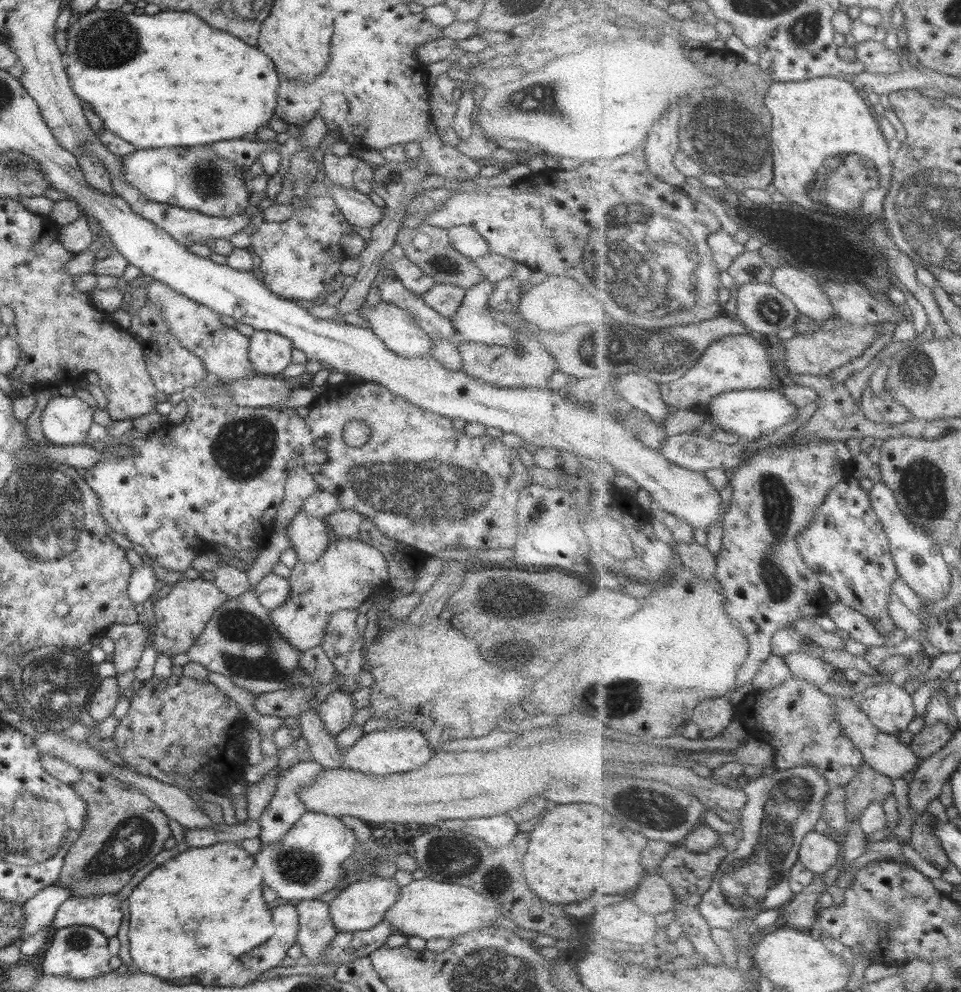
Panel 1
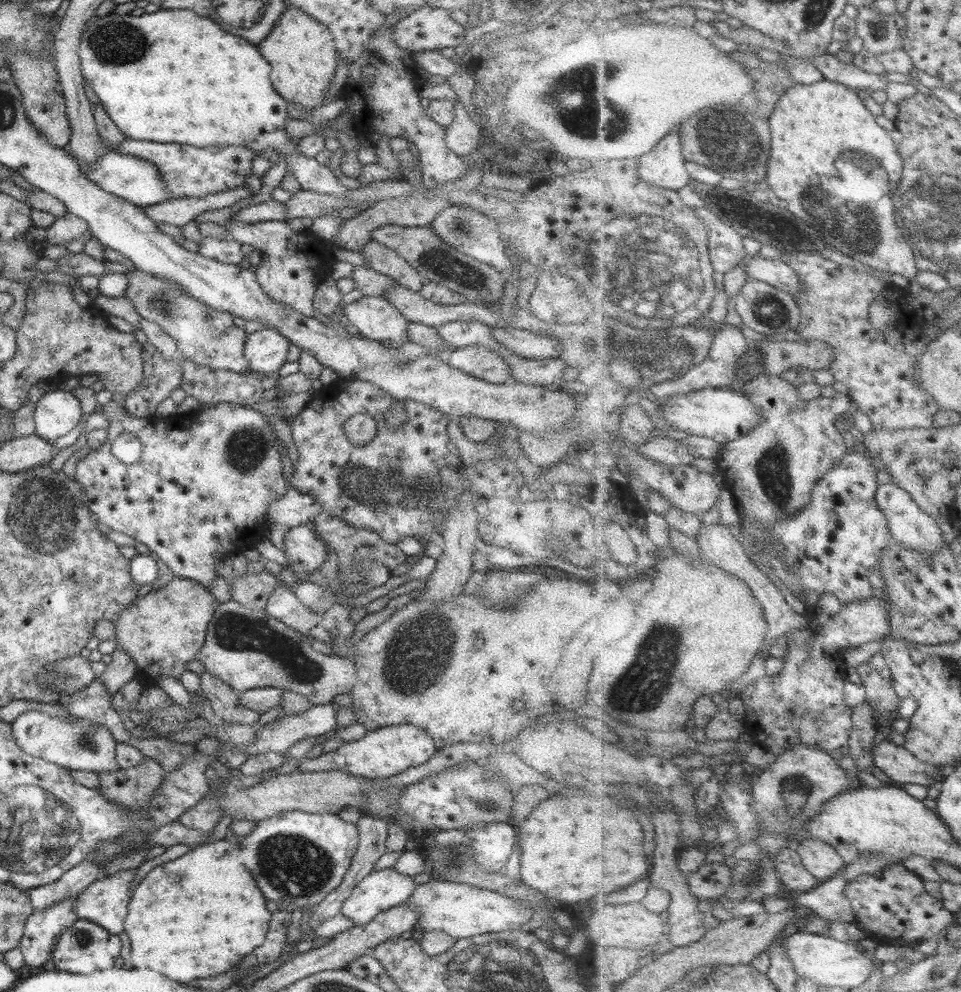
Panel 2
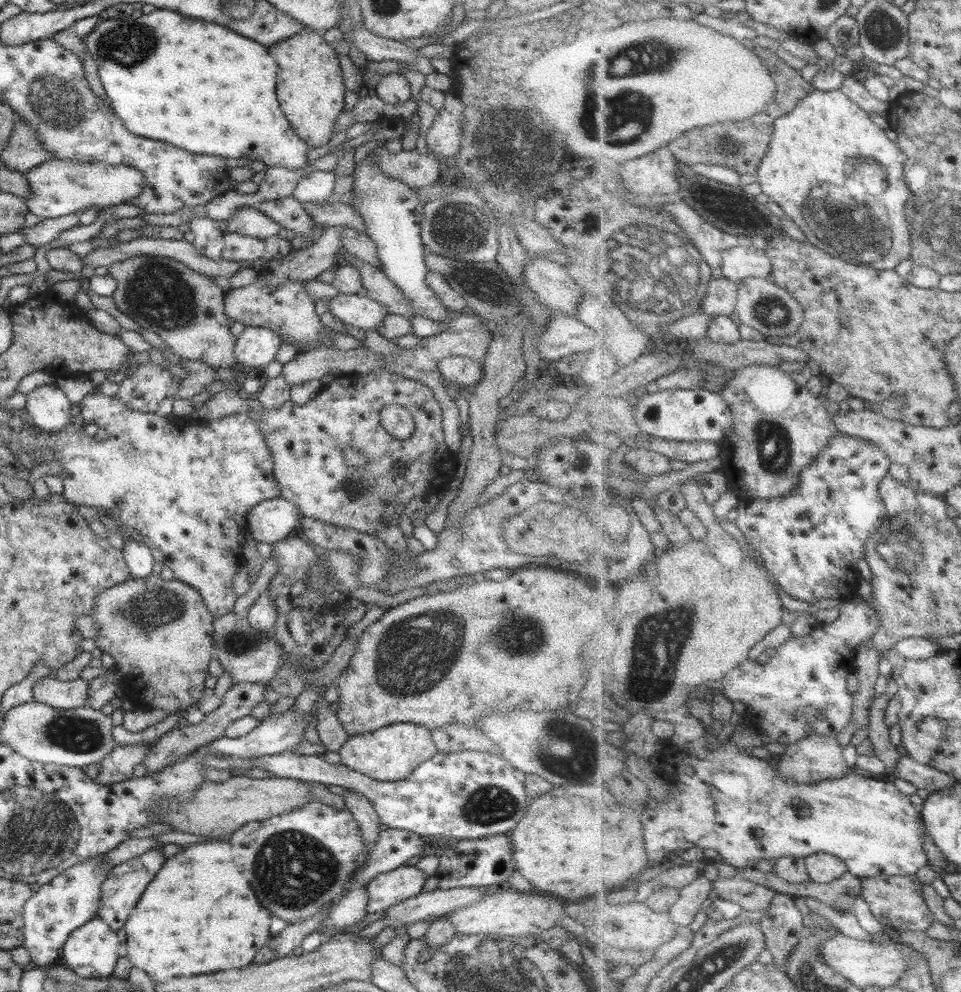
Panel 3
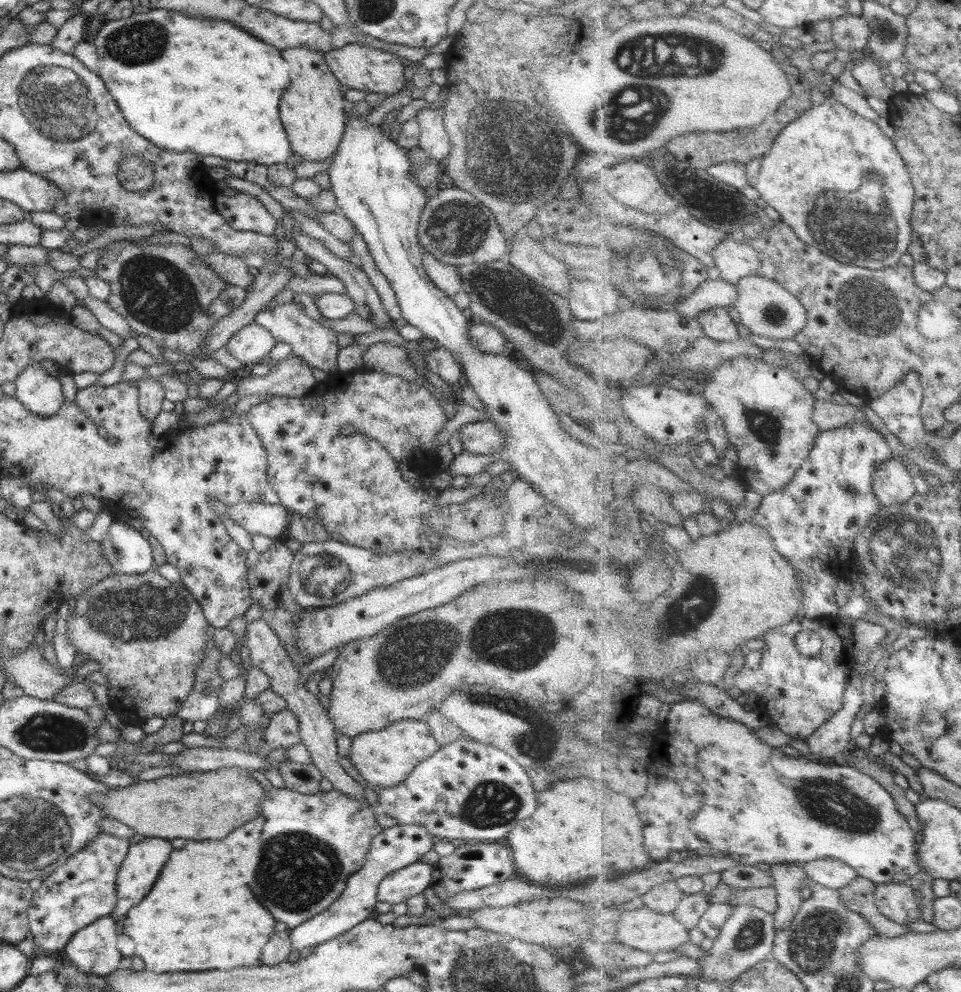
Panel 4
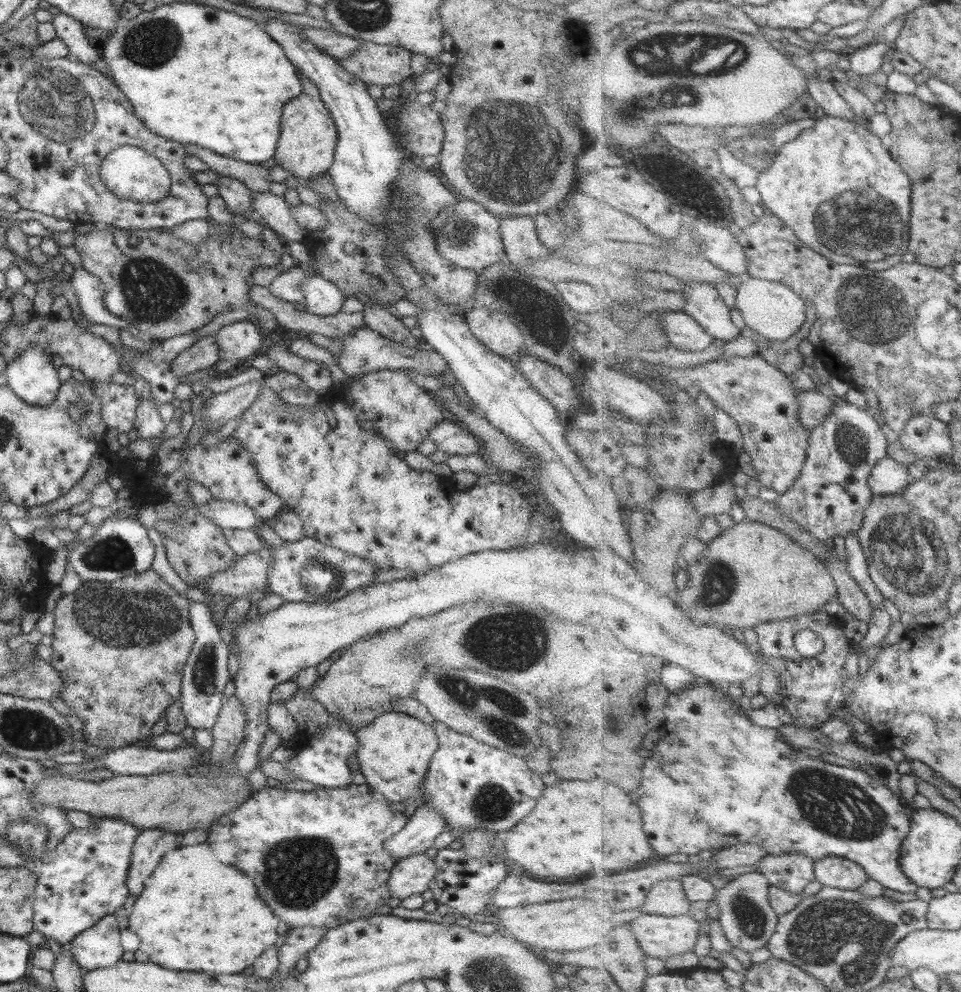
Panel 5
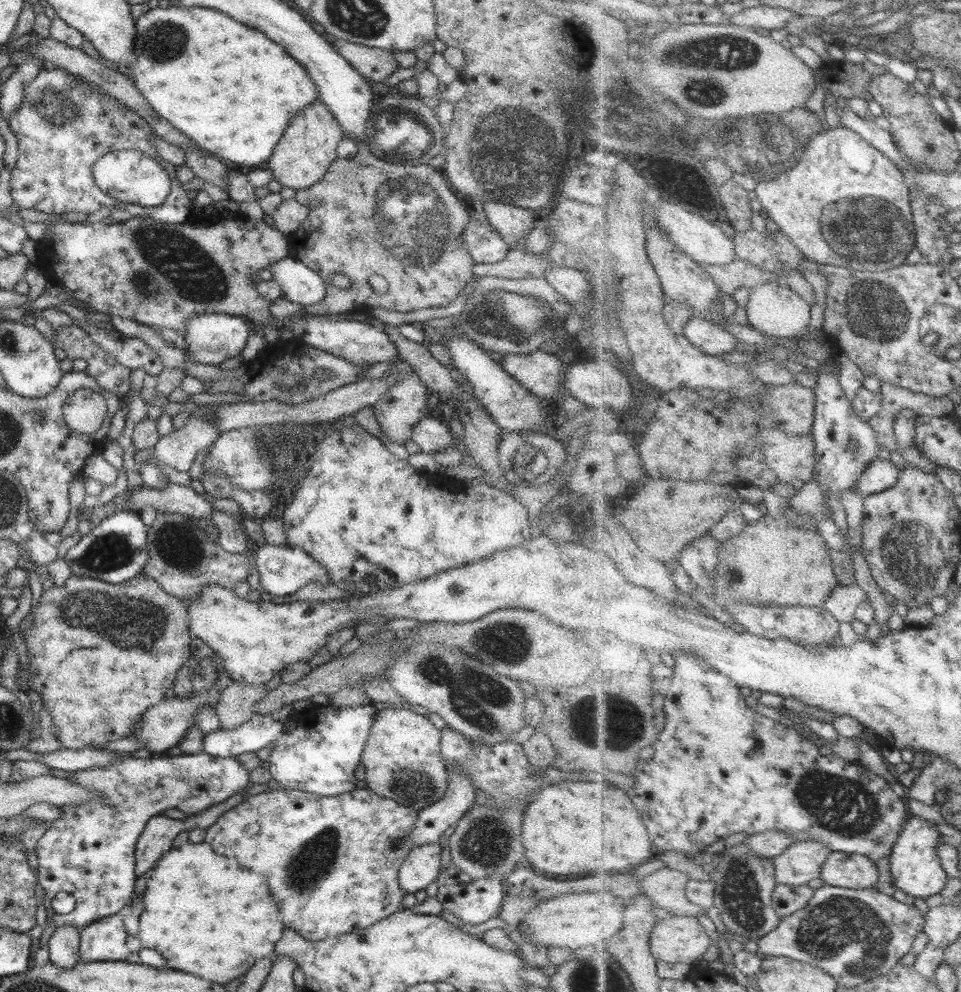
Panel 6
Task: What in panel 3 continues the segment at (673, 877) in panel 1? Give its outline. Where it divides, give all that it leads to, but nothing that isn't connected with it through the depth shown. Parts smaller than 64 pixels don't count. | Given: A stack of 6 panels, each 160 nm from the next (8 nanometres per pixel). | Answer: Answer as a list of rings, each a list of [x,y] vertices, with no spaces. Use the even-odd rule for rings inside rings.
[[[720,876],[712,886],[719,897],[737,902],[746,911],[769,910],[778,894],[762,884],[738,876],[734,878]]]

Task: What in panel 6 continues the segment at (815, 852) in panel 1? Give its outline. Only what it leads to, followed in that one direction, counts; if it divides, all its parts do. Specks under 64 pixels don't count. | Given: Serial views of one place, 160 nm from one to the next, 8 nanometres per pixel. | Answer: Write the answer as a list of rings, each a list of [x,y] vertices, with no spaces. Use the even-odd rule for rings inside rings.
[[[833,852],[823,869],[822,880],[831,886],[875,889],[880,870],[867,855]]]

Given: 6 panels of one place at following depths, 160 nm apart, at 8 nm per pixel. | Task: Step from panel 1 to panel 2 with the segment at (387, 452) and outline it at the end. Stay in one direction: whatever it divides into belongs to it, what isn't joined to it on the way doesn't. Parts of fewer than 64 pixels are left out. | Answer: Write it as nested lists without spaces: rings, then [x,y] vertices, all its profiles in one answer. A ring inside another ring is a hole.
[[[339,378],[332,385],[322,386],[319,394],[292,420],[292,440],[298,457],[288,485],[302,494],[312,495],[312,498],[322,505],[322,511],[330,512],[330,515],[342,519],[354,528],[371,530],[381,540],[392,544],[396,544],[405,536],[418,538],[417,534],[429,540],[436,521],[434,513],[440,512],[443,515],[442,520],[437,521],[442,522],[444,526],[446,516],[458,508],[460,496],[463,496],[464,491],[470,491],[475,504],[474,510],[477,512],[480,542],[492,543],[510,551],[520,548],[524,550],[526,546],[538,544],[530,542],[528,526],[520,524],[516,516],[516,510],[520,508],[519,488],[529,480],[527,472],[521,473],[516,468],[513,459],[507,457],[500,444],[497,444],[495,456],[485,457],[474,467],[464,467],[459,450],[448,436],[447,426],[451,419],[448,415],[426,404],[408,400],[404,402],[407,421],[403,426],[390,429],[387,427],[384,414],[390,412],[392,404],[394,398],[390,394],[362,380]],[[356,414],[369,415],[378,427],[374,440],[370,440],[364,446],[354,446],[344,432],[344,423]]]

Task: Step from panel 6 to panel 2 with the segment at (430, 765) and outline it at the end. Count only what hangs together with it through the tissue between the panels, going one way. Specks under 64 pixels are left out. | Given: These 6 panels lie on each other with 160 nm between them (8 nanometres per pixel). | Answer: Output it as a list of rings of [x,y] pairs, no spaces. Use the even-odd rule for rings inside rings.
[[[412,724],[385,726],[373,731],[366,731],[357,741],[343,742],[340,748],[322,753],[319,757],[306,757],[298,763],[298,771],[328,772],[341,770],[354,776],[384,779],[404,772],[410,766],[426,764],[438,748],[434,739],[424,730]]]

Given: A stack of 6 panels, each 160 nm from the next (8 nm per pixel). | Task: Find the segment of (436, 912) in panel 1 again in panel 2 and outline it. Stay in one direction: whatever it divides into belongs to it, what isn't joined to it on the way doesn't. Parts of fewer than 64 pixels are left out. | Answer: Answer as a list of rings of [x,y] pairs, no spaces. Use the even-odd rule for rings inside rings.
[[[433,879],[428,884],[416,886],[416,891],[405,903],[416,908],[418,919],[416,930],[448,933],[456,940],[479,934],[513,931],[522,926],[528,927],[534,913],[517,899],[504,894],[480,889],[474,885],[447,882]]]

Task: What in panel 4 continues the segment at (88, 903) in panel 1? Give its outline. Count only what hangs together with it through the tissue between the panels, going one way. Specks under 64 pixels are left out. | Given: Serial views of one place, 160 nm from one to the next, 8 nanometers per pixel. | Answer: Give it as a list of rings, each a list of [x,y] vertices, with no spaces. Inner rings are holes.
[[[144,837],[137,844],[131,844],[128,854],[124,863],[120,868],[120,873],[116,878],[117,895],[119,896],[116,909],[112,911],[110,918],[119,922],[126,914],[128,910],[132,909],[132,906],[136,906],[144,894],[148,894],[148,890],[152,888],[152,882],[156,882],[160,870],[164,868],[170,854],[174,851],[174,847],[168,841],[168,839],[156,838],[156,837]]]

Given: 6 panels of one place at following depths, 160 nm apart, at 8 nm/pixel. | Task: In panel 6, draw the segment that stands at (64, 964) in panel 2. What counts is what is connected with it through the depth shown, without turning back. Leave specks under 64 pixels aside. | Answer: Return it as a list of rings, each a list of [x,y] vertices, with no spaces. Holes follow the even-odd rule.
[[[120,915],[102,918],[81,929],[79,953],[82,963],[126,961],[130,951],[126,945],[127,930]]]

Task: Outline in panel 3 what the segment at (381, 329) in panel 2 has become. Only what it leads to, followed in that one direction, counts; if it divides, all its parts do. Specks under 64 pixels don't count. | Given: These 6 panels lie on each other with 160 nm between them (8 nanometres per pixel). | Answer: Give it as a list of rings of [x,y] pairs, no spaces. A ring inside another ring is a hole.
[[[362,293],[340,294],[329,302],[329,311],[354,333],[369,335],[389,314],[385,306]]]

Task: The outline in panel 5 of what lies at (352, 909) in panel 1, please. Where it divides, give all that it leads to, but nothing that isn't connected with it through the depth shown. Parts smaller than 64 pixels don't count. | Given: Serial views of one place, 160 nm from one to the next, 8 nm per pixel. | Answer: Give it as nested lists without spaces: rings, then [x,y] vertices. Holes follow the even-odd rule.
[[[424,853],[408,856],[393,866],[388,879],[390,896],[403,900],[422,895],[429,890],[434,876],[437,876],[437,870],[433,858],[428,858]]]

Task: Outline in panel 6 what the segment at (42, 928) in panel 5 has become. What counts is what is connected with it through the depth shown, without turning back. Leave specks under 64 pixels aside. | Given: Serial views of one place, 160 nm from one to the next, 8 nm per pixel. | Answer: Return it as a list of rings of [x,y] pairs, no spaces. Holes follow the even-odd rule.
[[[206,752],[174,757],[152,756],[149,759],[124,757],[111,765],[92,766],[86,770],[68,773],[67,779],[81,786],[92,786],[99,795],[88,802],[59,807],[60,818],[51,822],[50,828],[46,829],[36,844],[34,852],[38,861],[38,881],[48,920],[57,928],[72,926],[82,929],[102,918],[119,914],[125,929],[132,936],[138,934],[138,915],[146,904],[144,895],[132,897],[137,880],[135,846],[145,824],[153,816],[160,815],[169,808],[177,808],[188,817],[196,816],[211,806],[228,800],[234,793],[245,790],[251,783],[249,771],[234,756],[218,758]],[[60,892],[73,894],[76,898],[75,910],[70,914],[56,914],[51,908],[52,898]]]

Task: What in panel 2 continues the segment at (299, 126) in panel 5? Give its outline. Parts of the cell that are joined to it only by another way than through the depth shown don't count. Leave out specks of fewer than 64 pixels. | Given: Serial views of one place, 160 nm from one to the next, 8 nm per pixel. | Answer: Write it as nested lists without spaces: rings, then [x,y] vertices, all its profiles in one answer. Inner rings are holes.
[[[288,4],[287,9],[280,17],[280,21],[276,24],[274,31],[260,43],[260,52],[262,56],[270,63],[271,73],[270,80],[272,81],[274,90],[282,96],[282,98],[288,103],[299,104],[304,110],[310,110],[315,106],[321,106],[323,100],[327,98],[329,94],[329,88],[333,83],[335,72],[337,69],[336,48],[334,45],[332,33],[324,27],[324,25],[318,23],[313,18],[310,18],[307,14],[304,14],[301,10]]]

